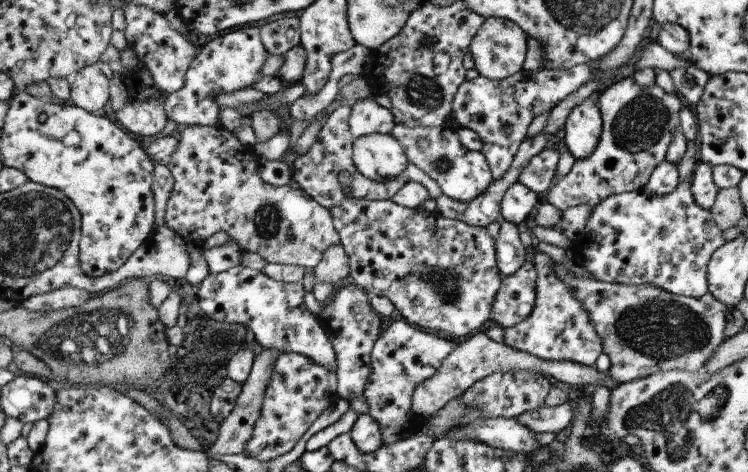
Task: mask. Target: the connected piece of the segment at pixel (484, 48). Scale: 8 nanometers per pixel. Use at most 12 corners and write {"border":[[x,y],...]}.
{"border":[[489,17],[470,54],[481,75],[502,81],[524,69],[528,34]]}

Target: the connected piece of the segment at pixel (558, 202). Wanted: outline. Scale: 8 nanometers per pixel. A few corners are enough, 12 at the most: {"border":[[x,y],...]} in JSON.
{"border":[[627,76],[596,93],[598,146],[557,179],[562,211],[643,190],[681,102]]}

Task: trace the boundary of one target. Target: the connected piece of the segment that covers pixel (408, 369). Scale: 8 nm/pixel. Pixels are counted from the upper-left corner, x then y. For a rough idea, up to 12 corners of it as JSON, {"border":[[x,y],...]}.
{"border":[[399,316],[363,395],[385,445],[419,434],[413,395],[459,343]]}

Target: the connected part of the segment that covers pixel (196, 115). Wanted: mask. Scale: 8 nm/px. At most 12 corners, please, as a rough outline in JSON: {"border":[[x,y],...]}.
{"border":[[256,25],[199,49],[165,100],[181,126],[219,126],[219,90],[249,88],[267,52]]}

